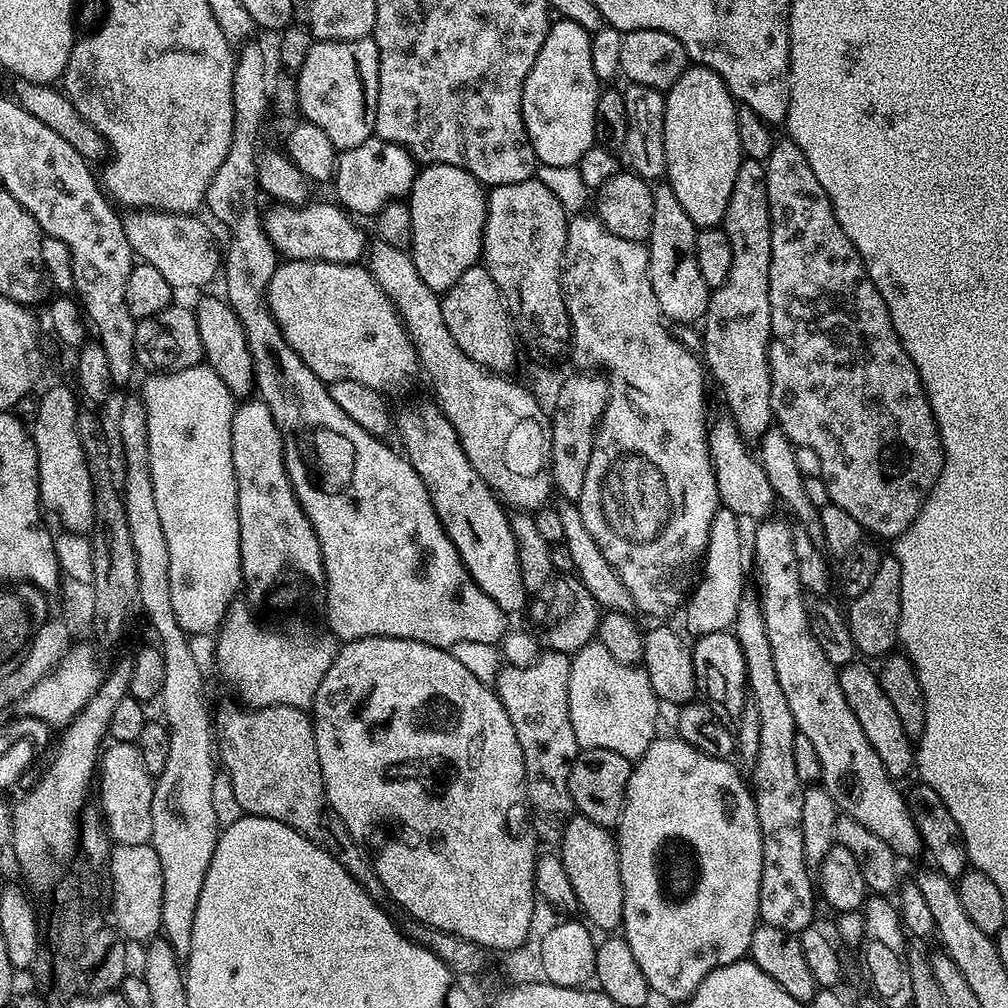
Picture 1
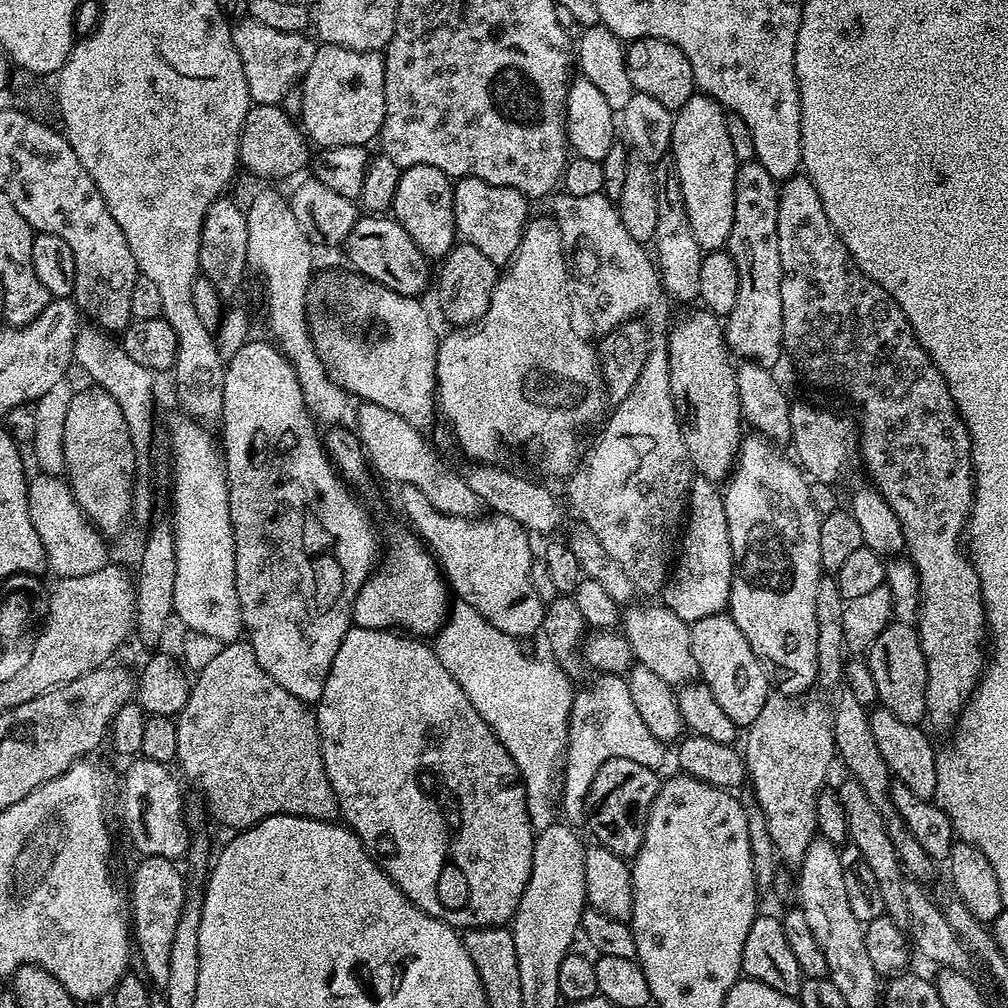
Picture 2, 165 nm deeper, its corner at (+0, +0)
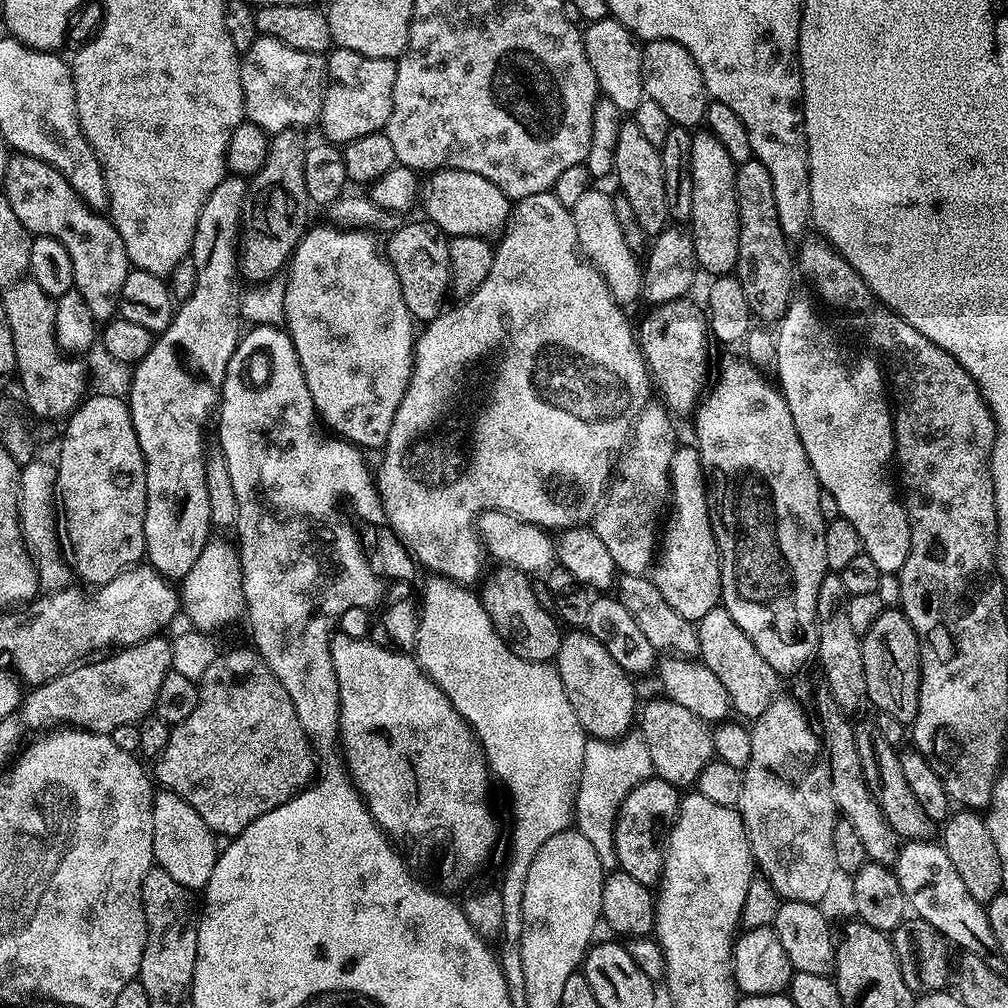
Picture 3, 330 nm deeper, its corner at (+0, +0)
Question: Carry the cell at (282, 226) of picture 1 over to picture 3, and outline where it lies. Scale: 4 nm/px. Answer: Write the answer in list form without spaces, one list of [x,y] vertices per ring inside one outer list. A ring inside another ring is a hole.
[[[427,218],[406,222],[396,232],[387,237],[386,255],[392,268],[399,274],[402,294],[410,310],[413,321],[427,322],[433,320],[445,307],[444,295],[449,295],[452,287],[450,270],[449,236],[441,232],[437,224]]]

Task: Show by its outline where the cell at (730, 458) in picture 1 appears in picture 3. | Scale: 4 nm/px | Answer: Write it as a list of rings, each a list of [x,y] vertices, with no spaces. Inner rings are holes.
[[[690,298],[671,300],[649,307],[636,333],[649,375],[661,396],[663,407],[677,417],[695,413],[705,393],[706,368],[708,366],[707,317]]]

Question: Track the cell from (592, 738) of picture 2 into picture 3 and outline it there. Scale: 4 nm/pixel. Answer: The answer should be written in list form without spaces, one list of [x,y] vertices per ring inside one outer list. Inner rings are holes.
[[[589,739],[584,745],[584,761],[582,762],[582,774],[576,795],[574,827],[576,831],[582,834],[582,838],[587,838],[590,841],[590,846],[594,846],[595,852],[598,853],[598,862],[602,862],[605,870],[612,870],[617,867],[614,838],[616,819],[620,814],[622,802],[628,797],[630,790],[634,790],[642,782],[653,779],[654,776],[650,762],[650,750],[645,746],[643,739],[631,740],[624,742],[629,742],[629,744],[621,743],[619,746],[615,746],[607,741]]]

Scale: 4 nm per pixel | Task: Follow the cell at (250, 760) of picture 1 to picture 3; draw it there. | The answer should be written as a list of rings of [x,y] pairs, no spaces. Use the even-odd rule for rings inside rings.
[[[236,648],[233,652],[221,651],[198,683],[200,685],[198,710],[194,710],[194,714],[190,714],[190,718],[186,718],[186,722],[171,725],[166,750],[162,750],[162,754],[155,757],[154,760],[154,764],[156,764],[154,780],[161,789],[181,796],[187,804],[194,806],[194,810],[198,810],[198,814],[202,814],[202,822],[206,822],[206,826],[210,826],[213,832],[221,837],[231,838],[237,836],[242,830],[246,830],[246,826],[250,826],[250,822],[262,818],[262,814],[282,806],[290,798],[294,798],[299,792],[309,787],[313,783],[314,773],[318,768],[318,760],[315,760],[317,757],[314,755],[312,742],[304,733],[302,722],[298,722],[298,714],[294,710],[294,702],[290,702],[290,694],[286,694],[286,686],[282,686],[282,682],[278,682],[274,670],[270,670],[270,666],[259,652],[255,650],[247,652],[244,648]]]

